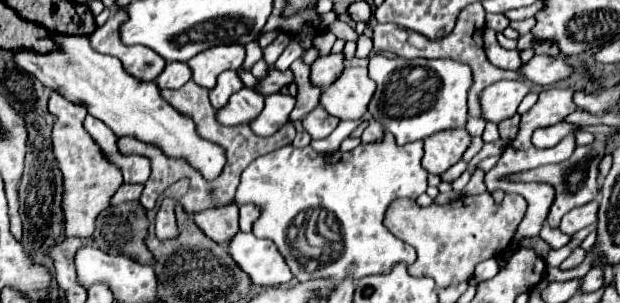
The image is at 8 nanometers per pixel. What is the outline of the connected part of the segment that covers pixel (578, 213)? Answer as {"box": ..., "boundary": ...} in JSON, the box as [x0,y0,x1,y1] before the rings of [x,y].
{"box":[560,196,600,236],"boundary":[[[600,196],[594,198],[592,202],[580,206],[580,208],[574,208],[570,210],[564,218],[562,218],[562,224],[560,224],[560,230],[568,236],[572,236],[574,232],[590,226],[596,222],[596,214],[598,214],[598,204],[600,204]]]}

